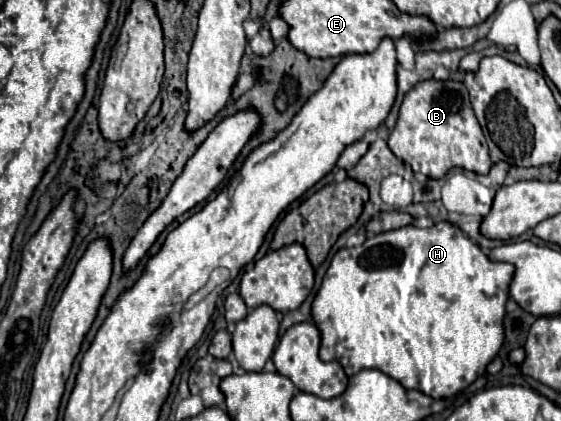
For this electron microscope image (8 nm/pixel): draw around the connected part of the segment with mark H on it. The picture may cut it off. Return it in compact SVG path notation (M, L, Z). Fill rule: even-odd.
M439 222L433 228L403 226L403 228L389 230L389 232L377 234L373 238L367 238L357 248L341 248L331 258L331 264L327 268L323 284L321 284L321 288L319 288L319 292L313 300L313 306L311 306L313 322L315 322L315 326L321 334L319 358L323 362L337 360L345 368L347 376L353 376L363 368L375 368L375 370L381 370L381 372L389 374L389 378L401 382L405 388L421 390L423 394L427 394L431 398L451 398L459 390L467 388L473 380L483 376L487 364L493 360L493 358L451 358L451 352L453 350L499 350L501 344L503 344L503 316L505 316L505 302L509 298L509 282L513 278L513 270L515 270L513 264L489 260L479 250L479 246L475 246L457 226L453 226L449 222Z

